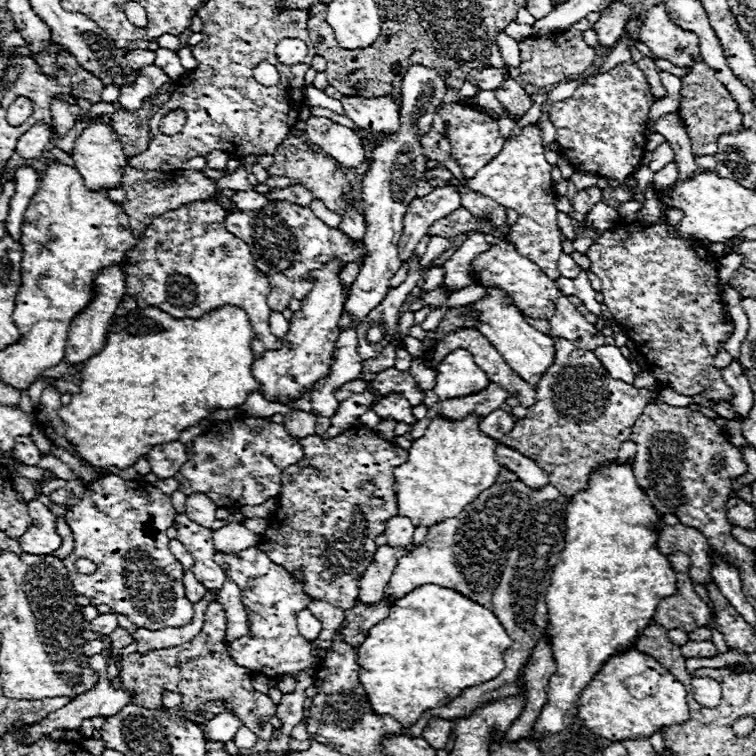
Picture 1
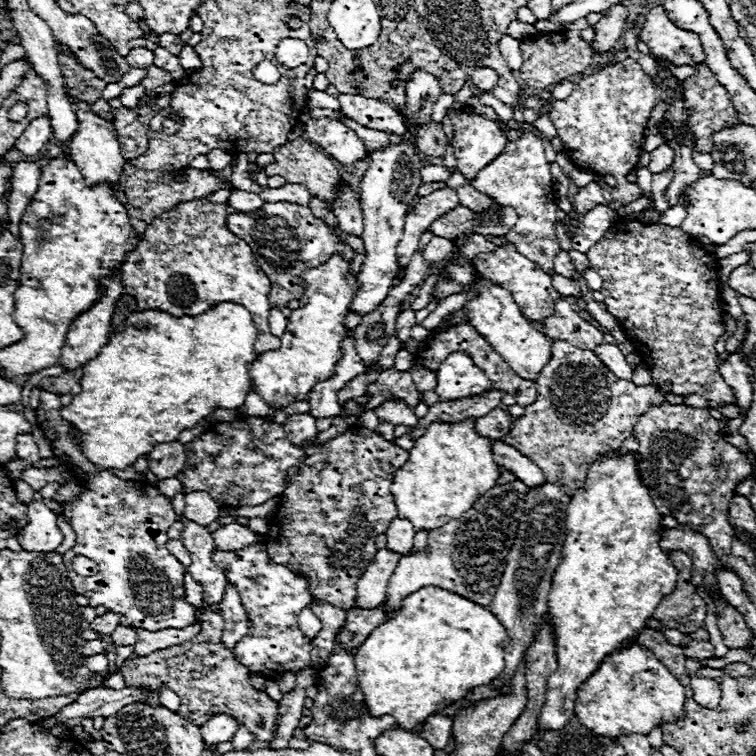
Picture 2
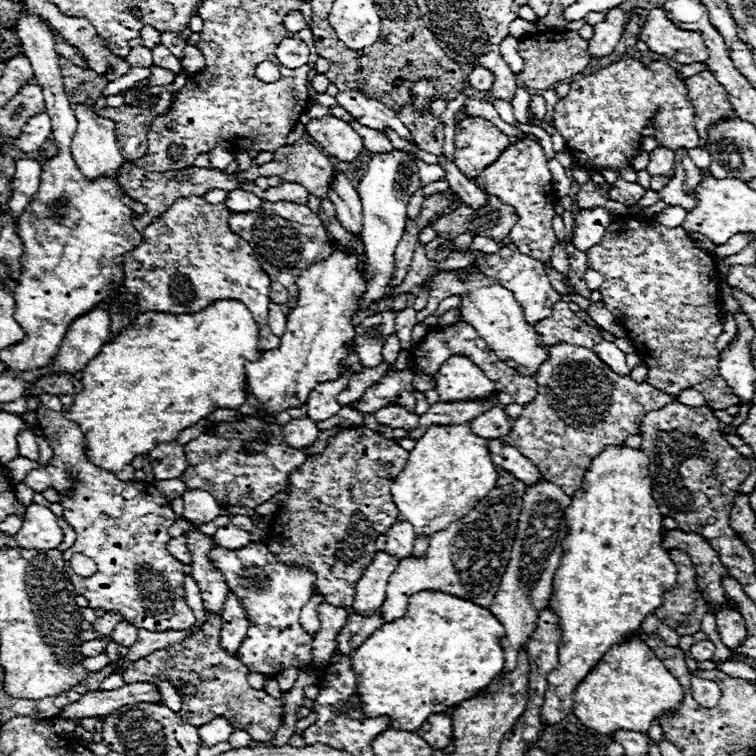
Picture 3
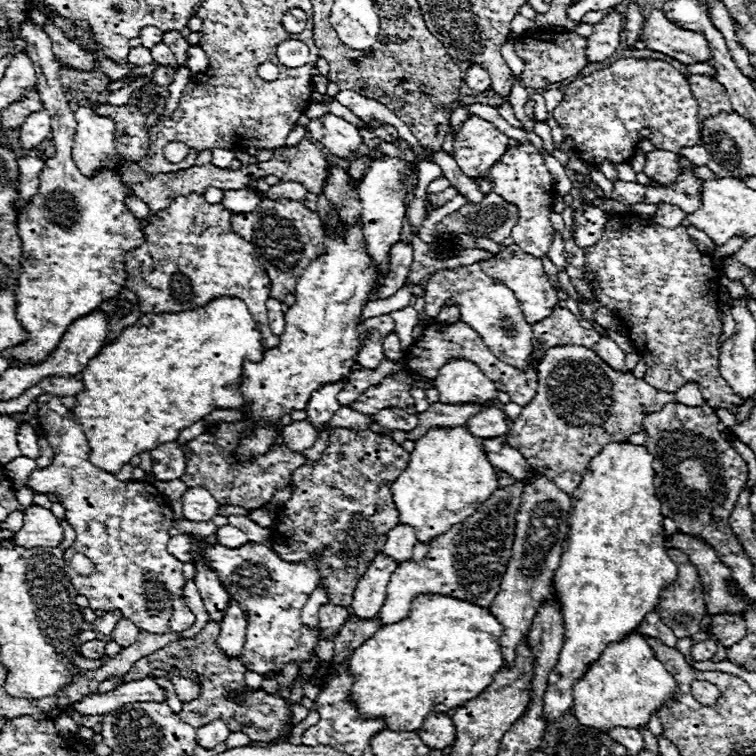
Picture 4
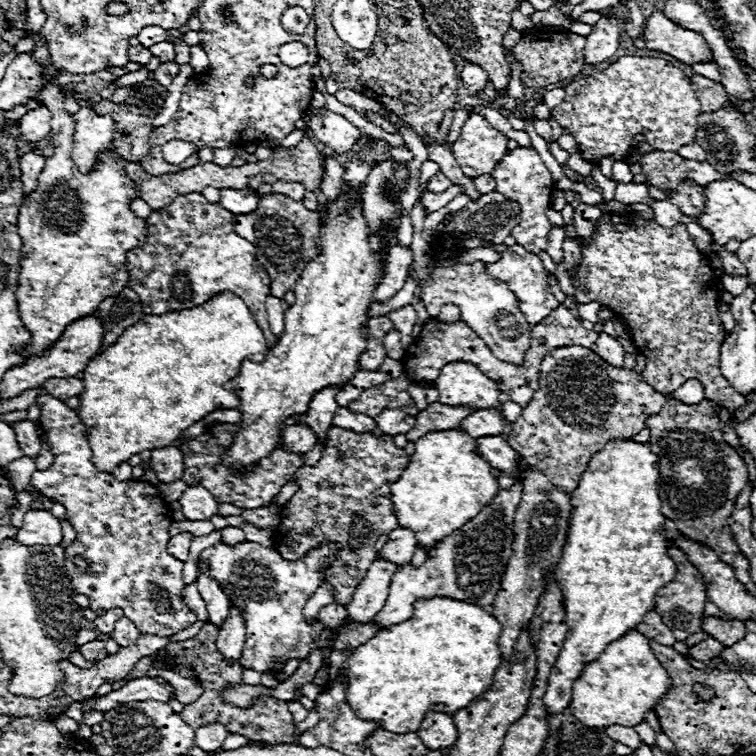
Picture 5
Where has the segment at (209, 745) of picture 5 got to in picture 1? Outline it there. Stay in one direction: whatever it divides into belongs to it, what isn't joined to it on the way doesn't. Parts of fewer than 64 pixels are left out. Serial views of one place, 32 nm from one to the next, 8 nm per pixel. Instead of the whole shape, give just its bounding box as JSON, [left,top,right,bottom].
[204,712,242,742]

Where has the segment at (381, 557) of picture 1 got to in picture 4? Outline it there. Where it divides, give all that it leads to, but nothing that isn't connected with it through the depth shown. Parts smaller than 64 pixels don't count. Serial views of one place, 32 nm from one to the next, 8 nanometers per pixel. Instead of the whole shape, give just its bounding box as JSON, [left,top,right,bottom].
[348,552,396,618]

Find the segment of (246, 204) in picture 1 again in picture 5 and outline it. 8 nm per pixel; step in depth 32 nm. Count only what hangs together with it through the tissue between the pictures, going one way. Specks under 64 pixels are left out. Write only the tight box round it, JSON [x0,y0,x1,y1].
[220,188,258,214]

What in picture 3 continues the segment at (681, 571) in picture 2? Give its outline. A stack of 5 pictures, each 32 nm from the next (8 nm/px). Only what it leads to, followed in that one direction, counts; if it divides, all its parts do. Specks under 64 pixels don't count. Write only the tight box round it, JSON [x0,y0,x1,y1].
[654,550,708,636]

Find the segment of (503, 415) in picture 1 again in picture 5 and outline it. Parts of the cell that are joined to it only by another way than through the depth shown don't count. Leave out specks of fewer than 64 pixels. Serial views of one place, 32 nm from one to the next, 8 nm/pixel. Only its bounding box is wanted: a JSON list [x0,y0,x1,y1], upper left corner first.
[462,408,508,438]

